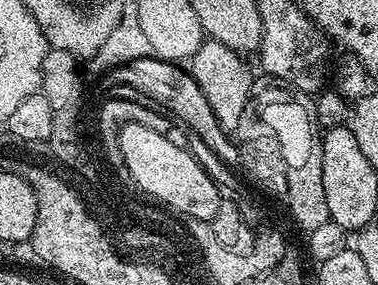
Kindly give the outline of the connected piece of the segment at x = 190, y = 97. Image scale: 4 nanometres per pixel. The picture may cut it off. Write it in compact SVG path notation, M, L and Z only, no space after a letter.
M142 56L131 62L124 62L114 68L106 71L107 82L110 85L123 84L130 88L135 88L137 92L144 94L147 100L150 100L156 107L166 110L171 115L174 110L179 110L183 114L183 119L187 120L182 124L192 135L200 137L209 147L220 147L229 153L234 145L234 141L225 133L222 126L213 116L201 88L191 79L190 73L182 65L174 62L164 62L162 58L154 56Z

